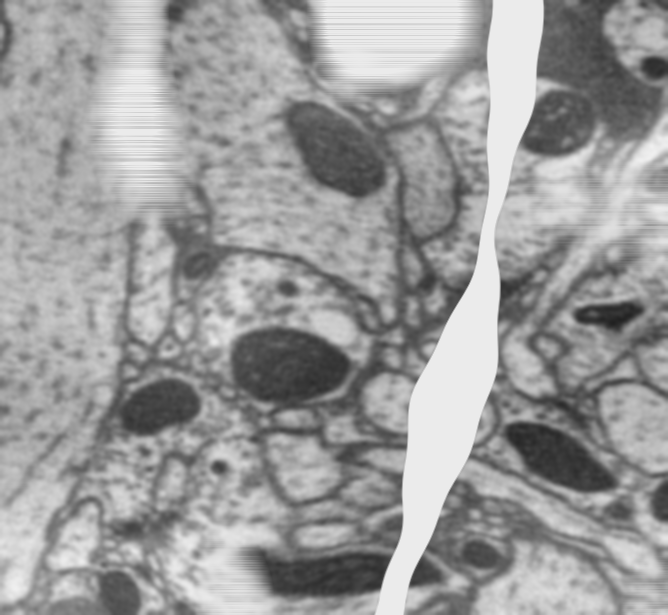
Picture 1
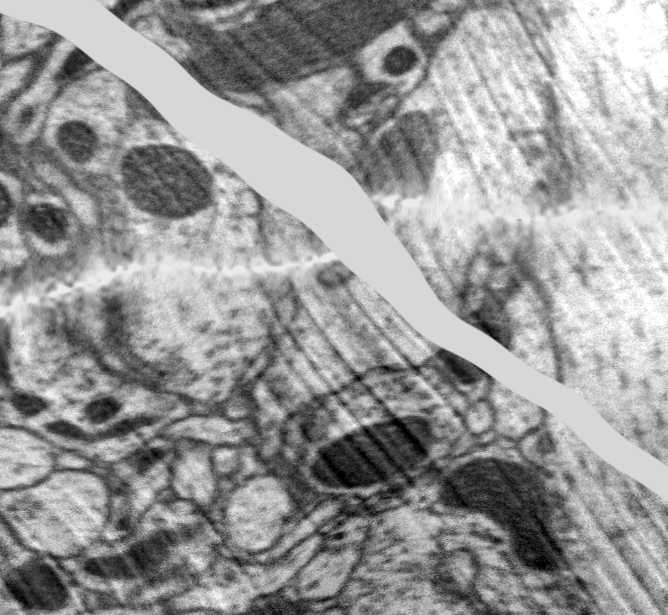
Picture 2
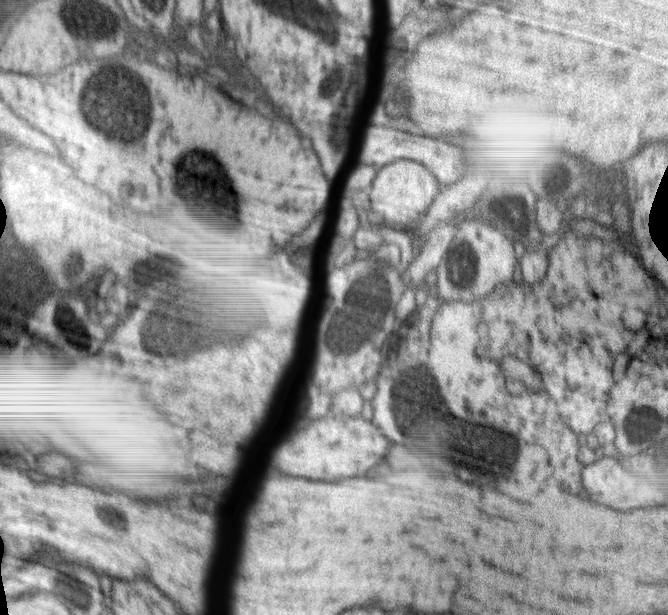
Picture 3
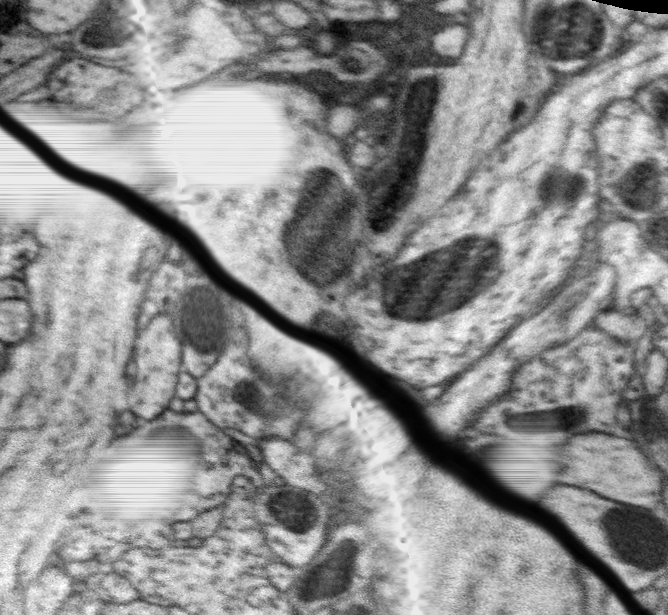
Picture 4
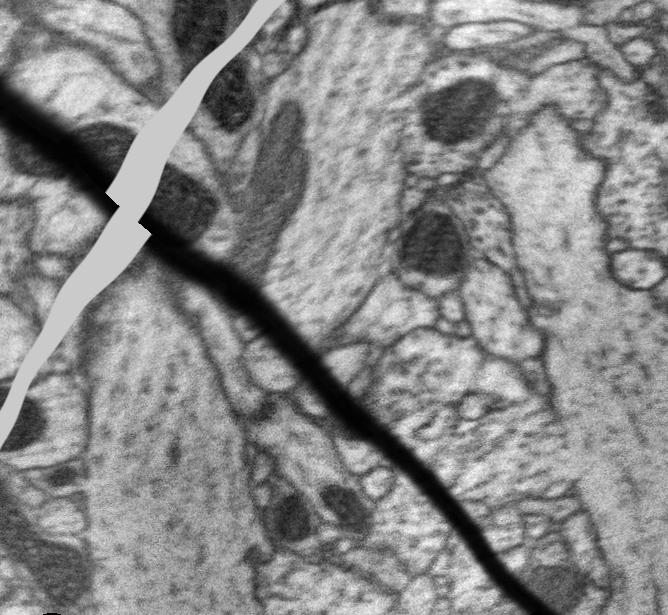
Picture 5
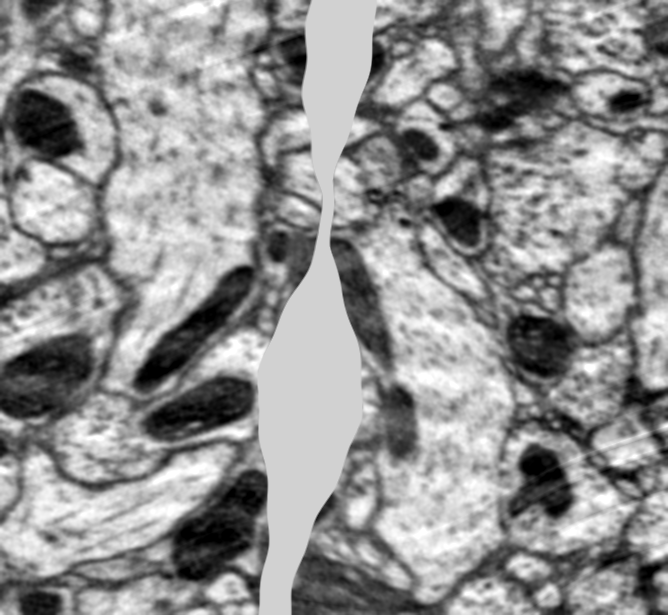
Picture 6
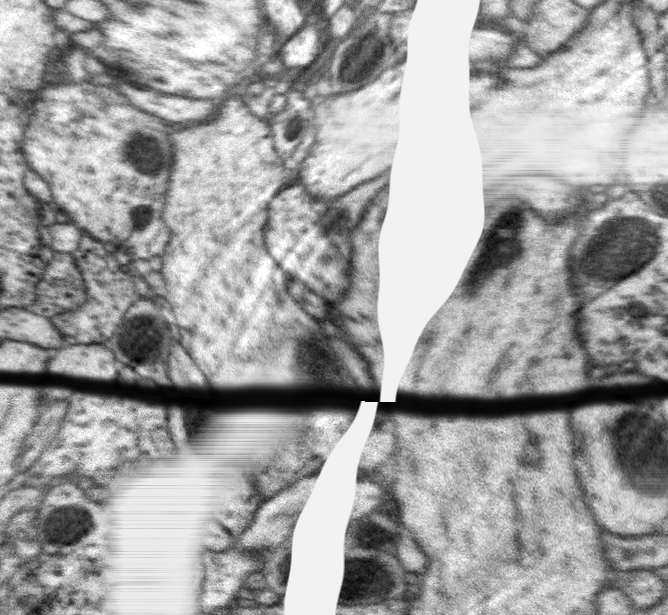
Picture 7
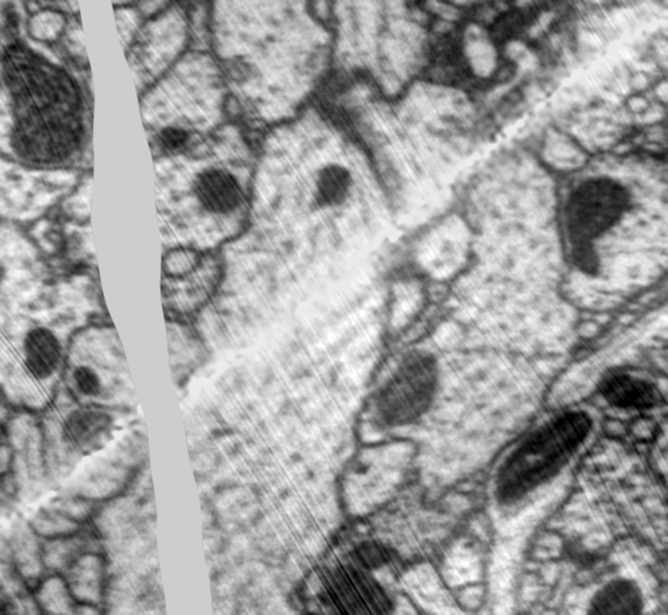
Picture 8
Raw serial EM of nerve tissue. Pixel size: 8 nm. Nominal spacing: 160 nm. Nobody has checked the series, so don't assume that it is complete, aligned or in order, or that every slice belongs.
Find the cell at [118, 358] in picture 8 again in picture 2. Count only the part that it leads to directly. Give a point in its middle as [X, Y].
[15, 456]

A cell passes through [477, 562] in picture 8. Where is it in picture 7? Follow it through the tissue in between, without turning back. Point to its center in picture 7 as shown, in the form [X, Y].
[232, 499]

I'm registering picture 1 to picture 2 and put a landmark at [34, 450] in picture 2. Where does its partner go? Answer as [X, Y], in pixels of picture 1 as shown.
[652, 361]

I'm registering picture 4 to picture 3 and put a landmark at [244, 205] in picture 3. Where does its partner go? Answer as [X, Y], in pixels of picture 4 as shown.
[421, 322]

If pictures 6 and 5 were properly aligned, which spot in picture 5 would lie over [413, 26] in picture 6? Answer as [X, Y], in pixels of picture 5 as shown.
[354, 557]

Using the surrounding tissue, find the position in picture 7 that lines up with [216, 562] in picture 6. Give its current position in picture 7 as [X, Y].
[360, 34]

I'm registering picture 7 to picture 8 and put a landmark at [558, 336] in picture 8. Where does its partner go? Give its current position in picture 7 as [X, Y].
[176, 300]

